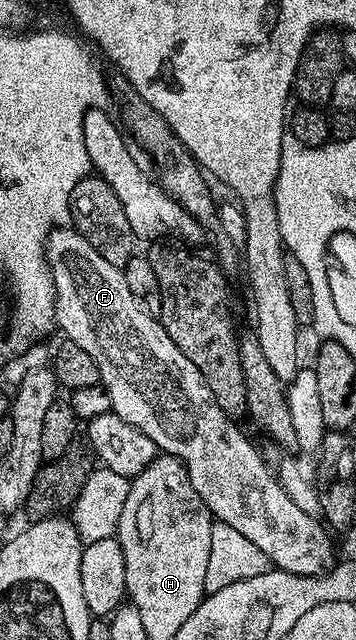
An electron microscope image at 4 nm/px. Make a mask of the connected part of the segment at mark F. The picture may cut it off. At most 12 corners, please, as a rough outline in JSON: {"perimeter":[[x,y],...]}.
{"perimeter":[[70,227],[57,328],[211,514],[315,577],[331,534],[218,406],[125,272]]}

